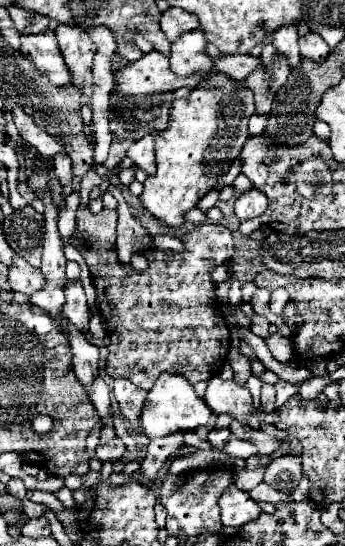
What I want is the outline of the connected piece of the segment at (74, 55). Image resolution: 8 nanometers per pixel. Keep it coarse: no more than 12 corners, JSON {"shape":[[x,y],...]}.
{"shape":[[59,25],[59,49],[81,89],[81,105],[93,93],[91,37],[77,25]]}

